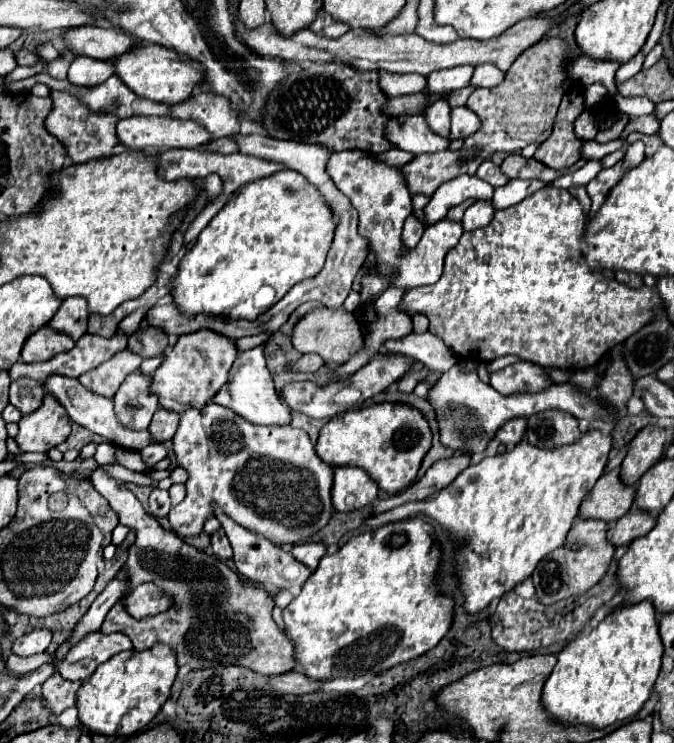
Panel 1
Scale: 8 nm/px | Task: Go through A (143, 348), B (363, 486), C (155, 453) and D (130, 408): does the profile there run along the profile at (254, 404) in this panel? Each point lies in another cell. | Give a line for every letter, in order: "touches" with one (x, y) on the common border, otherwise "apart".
A: apart
B: apart
C: apart
D: apart

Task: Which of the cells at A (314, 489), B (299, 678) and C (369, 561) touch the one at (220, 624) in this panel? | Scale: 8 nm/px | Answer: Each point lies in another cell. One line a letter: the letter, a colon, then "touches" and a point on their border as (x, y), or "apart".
A: touches (177, 535)
B: touches (280, 672)
C: touches (292, 648)

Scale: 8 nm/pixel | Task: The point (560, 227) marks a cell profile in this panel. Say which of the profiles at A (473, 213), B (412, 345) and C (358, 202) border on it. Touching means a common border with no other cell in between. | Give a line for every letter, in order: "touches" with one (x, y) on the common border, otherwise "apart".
A: touches (483, 226)
B: touches (444, 343)
C: touches (442, 268)

